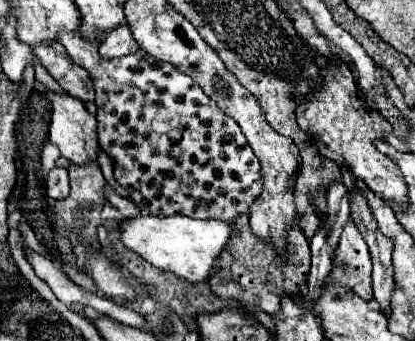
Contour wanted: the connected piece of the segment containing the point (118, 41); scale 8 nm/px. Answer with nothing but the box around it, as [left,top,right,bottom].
[98,24,138,58]

